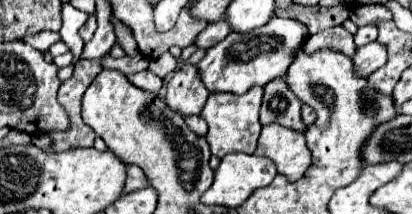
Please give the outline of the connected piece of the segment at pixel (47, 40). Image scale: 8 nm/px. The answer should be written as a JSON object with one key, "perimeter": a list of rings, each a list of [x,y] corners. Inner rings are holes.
{"perimeter":[[[43,31],[24,39],[24,43],[32,45],[35,49],[42,52],[48,51],[51,45],[61,40],[59,32]]]}

